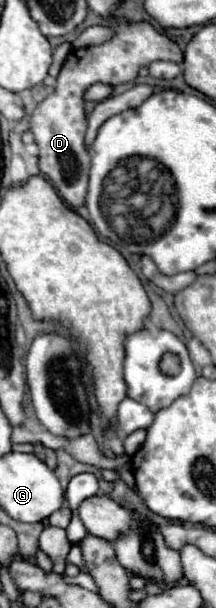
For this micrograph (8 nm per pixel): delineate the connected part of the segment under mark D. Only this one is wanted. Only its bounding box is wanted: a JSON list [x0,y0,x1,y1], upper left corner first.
[31,24,183,208]

